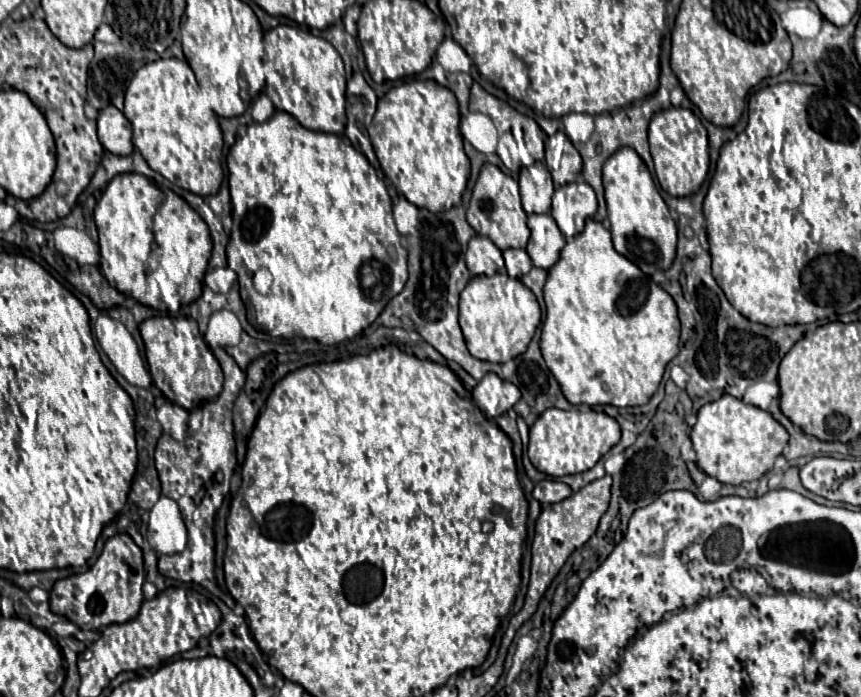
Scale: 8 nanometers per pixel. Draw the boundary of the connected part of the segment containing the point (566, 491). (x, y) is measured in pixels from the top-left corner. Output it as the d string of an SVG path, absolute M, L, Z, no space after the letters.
M541 480L539 484L535 484L533 494L537 496L539 502L561 502L567 496L571 496L571 488L565 482L559 480Z

